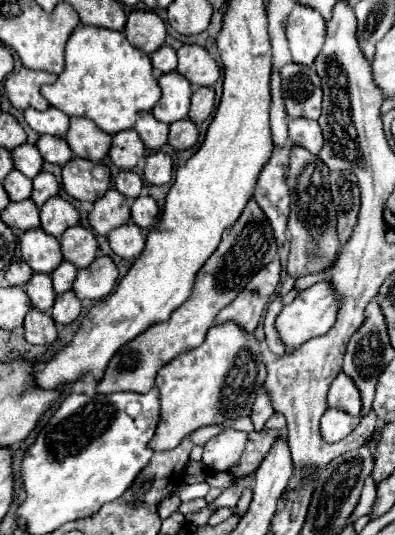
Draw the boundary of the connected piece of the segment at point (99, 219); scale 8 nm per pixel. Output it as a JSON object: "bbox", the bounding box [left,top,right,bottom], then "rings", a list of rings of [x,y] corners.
{"bbox":[88,188,130,236],"rings":[[[110,188],[98,202],[94,202],[92,212],[88,214],[88,222],[96,234],[106,236],[110,230],[130,222],[130,204],[128,198],[118,190]]]}

